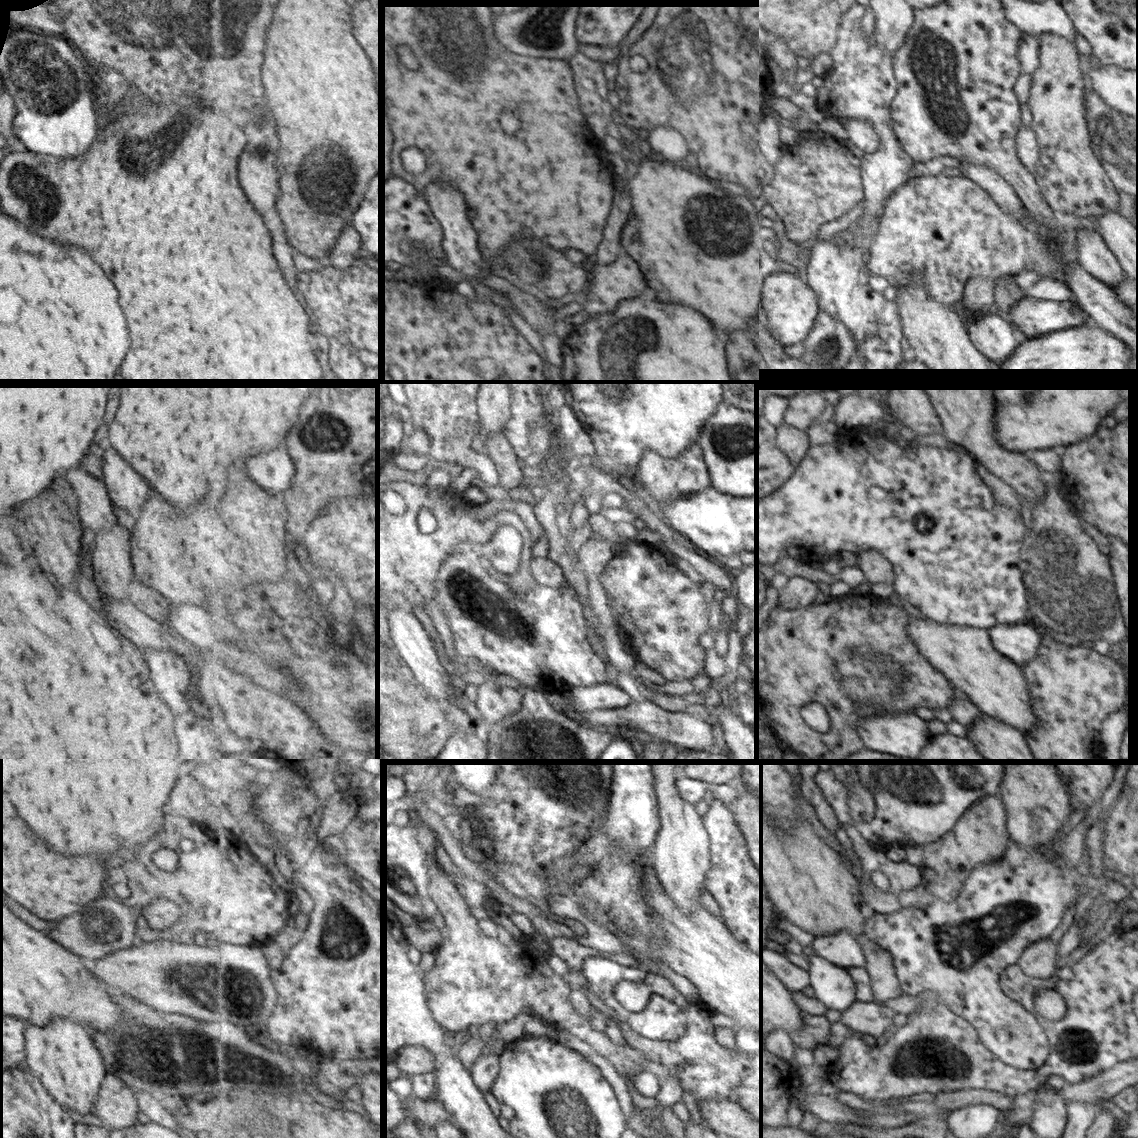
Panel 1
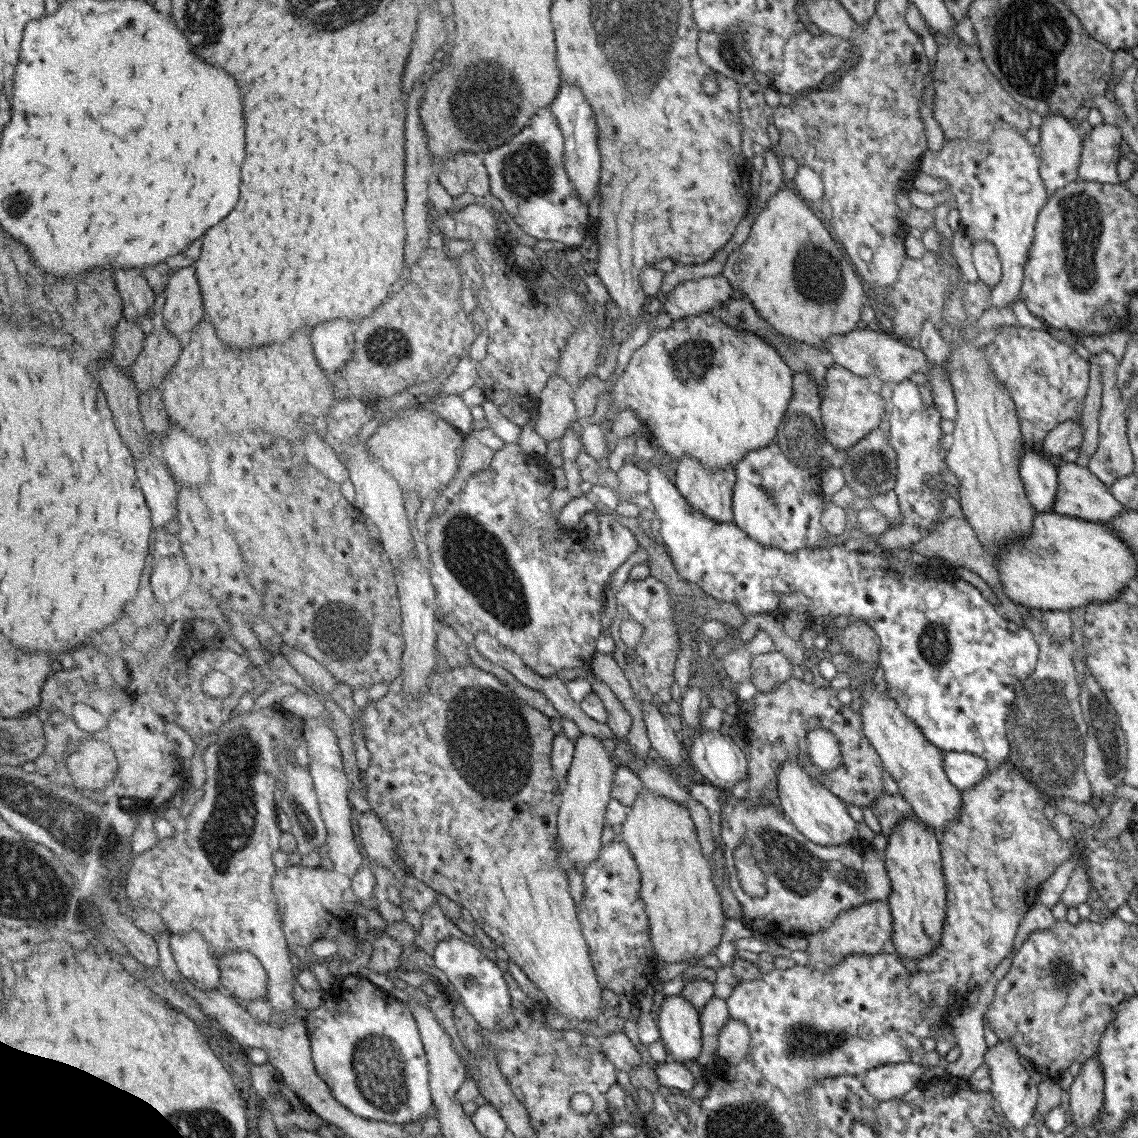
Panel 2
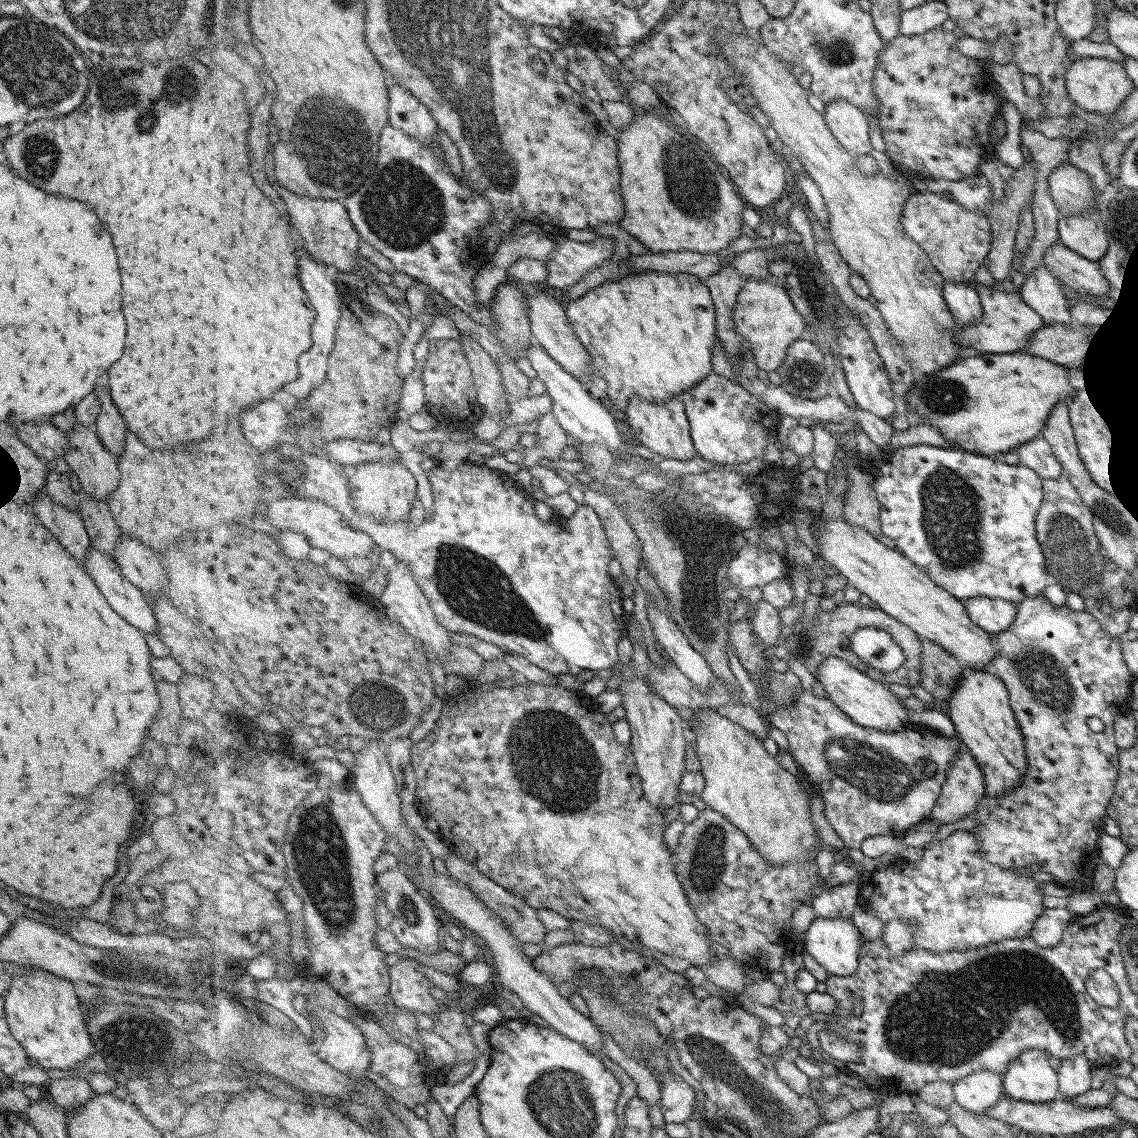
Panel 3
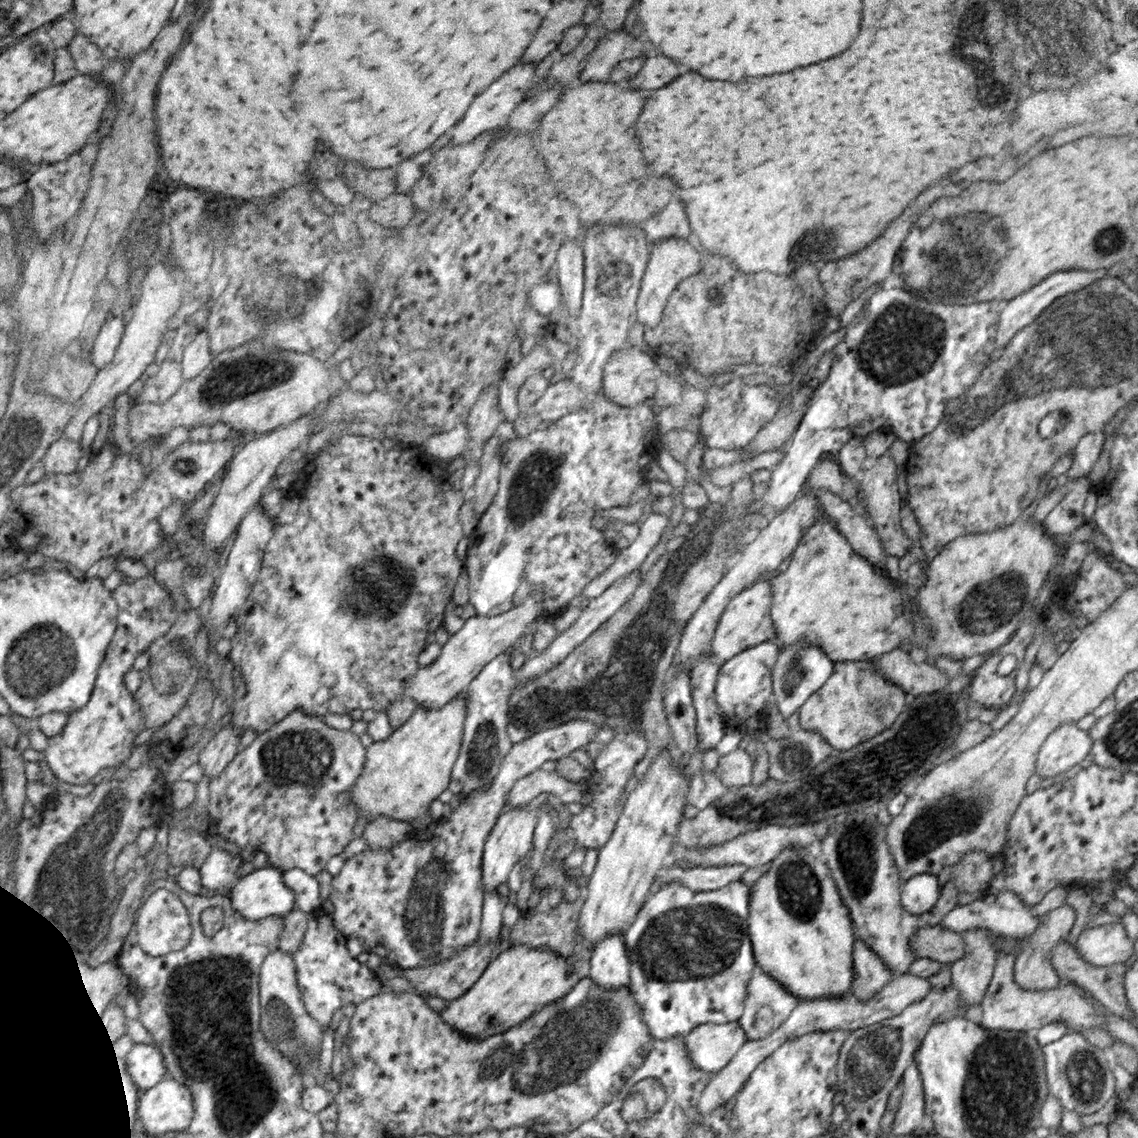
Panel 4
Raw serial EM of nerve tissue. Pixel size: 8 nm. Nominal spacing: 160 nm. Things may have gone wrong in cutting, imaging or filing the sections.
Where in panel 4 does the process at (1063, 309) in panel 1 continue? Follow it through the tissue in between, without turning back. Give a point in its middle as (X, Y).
(866, 875)

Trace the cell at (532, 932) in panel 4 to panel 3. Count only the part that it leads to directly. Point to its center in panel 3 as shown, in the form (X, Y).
(940, 672)

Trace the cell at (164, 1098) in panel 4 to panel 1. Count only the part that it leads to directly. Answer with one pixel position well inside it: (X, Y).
(1048, 1120)

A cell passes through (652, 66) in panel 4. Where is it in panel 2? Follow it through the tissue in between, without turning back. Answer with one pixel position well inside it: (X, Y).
(182, 308)

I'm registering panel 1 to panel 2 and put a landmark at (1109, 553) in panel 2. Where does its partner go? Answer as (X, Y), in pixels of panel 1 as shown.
(1068, 360)

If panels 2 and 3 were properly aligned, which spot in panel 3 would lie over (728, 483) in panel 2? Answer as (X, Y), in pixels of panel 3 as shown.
(689, 434)

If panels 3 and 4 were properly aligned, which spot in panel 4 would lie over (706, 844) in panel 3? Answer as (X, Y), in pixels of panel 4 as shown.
(323, 754)

